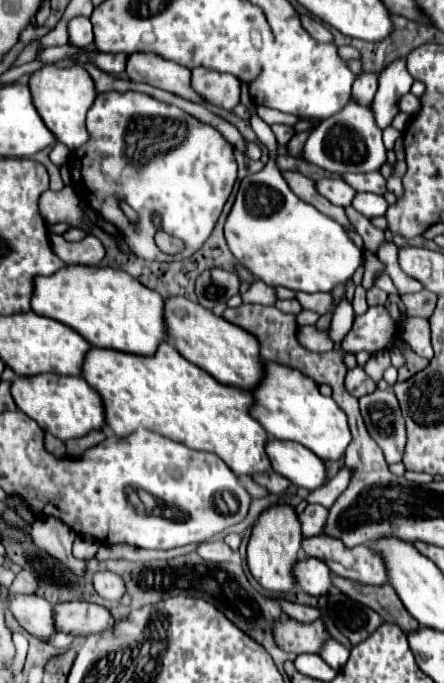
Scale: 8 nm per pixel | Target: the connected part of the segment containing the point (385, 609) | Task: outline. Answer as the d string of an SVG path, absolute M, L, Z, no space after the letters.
M331 573L331 583L333 583L333 587L337 587L347 597L351 597L351 599L371 607L373 611L377 611L383 617L385 623L395 623L405 633L409 633L409 631L419 627L419 623L407 613L407 609L403 607L401 599L397 597L397 593L393 591L391 585L381 585L381 587L361 585L357 581L339 577L335 573Z

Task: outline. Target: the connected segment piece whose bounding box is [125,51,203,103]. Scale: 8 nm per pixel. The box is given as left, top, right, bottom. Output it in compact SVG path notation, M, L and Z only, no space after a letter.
M141 51L141 53L127 55L125 73L129 75L131 81L149 83L153 87L159 87L183 99L189 99L193 103L203 103L203 99L199 99L195 91L191 91L191 85L189 85L191 71L187 67L183 69L183 65L179 63L159 57L157 53Z

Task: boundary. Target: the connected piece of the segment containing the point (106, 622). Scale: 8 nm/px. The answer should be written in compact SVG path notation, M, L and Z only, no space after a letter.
M69 601L53 605L55 629L67 635L91 635L95 631L105 631L115 623L111 613L95 603Z

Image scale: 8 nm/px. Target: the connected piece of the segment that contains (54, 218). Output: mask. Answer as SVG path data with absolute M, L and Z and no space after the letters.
M66 185L61 191L45 191L39 199L39 213L45 223L65 221L69 225L79 225L83 209L79 207L79 199L72 185Z

